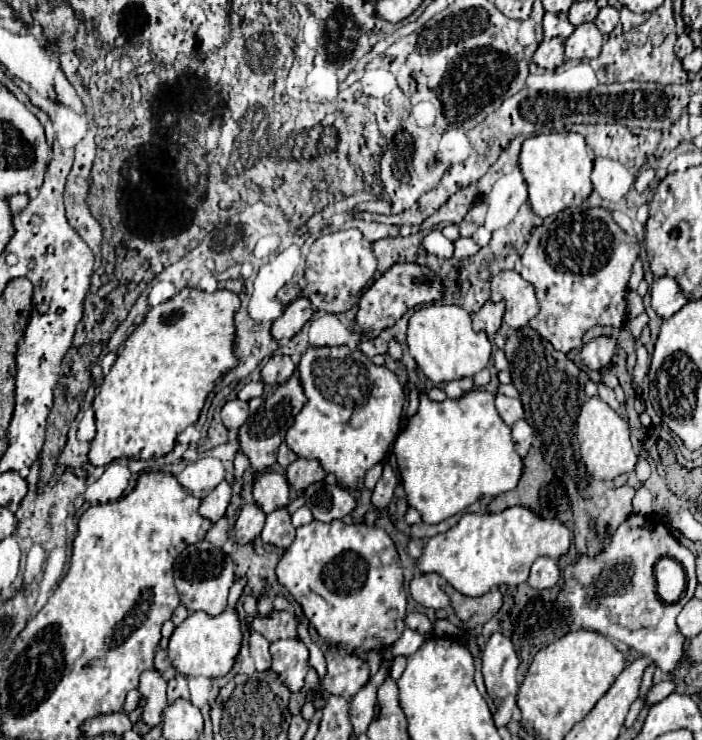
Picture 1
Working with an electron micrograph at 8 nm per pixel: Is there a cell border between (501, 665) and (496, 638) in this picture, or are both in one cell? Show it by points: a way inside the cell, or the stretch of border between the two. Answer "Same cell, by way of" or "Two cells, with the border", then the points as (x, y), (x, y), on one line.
Same cell, by way of (494, 648)

